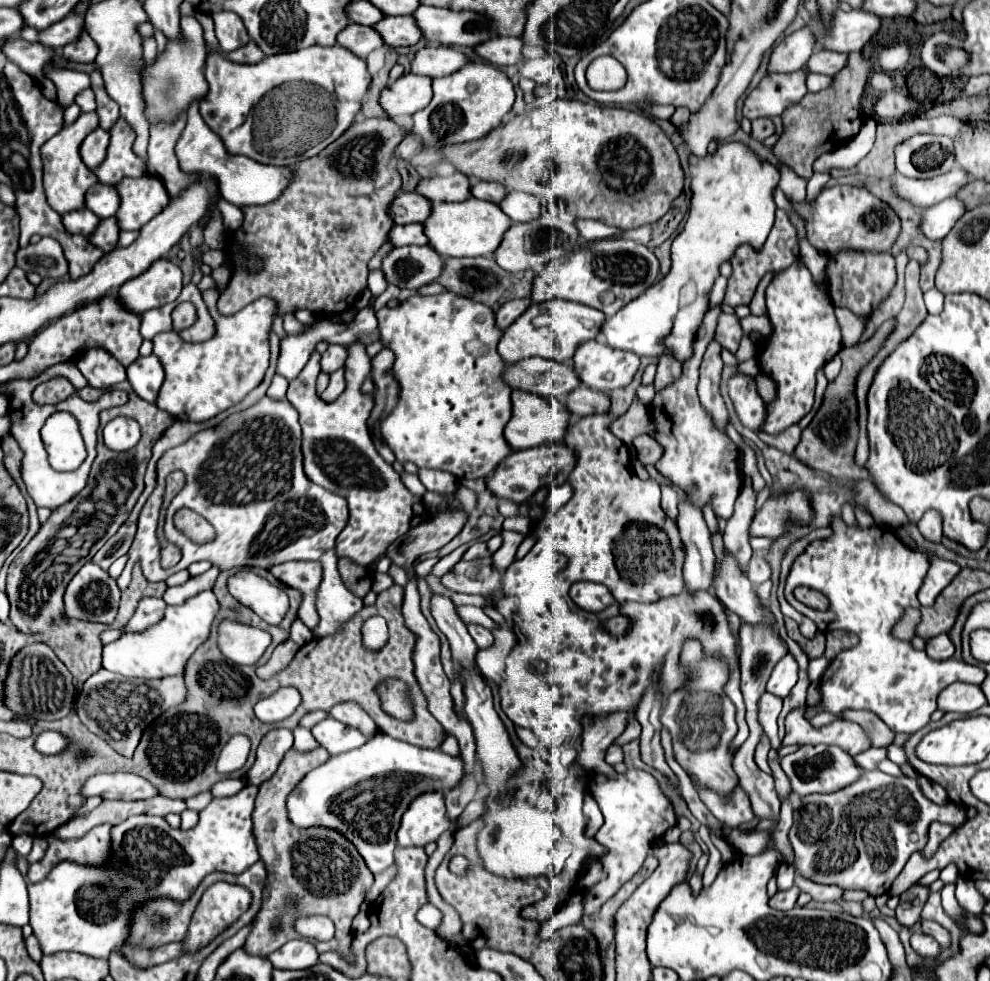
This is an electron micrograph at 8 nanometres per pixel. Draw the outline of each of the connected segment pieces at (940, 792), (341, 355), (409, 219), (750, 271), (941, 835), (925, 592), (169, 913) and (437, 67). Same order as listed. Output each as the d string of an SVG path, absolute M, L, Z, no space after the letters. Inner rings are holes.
M918 777L920 781L920 787L922 787L922 793L930 799L930 801L934 801L934 803L948 803L948 795L946 795L946 791L938 785L938 783L932 783L930 779L926 779L926 777Z
M330 345L328 351L320 359L320 371L332 375L336 369L340 369L344 365L346 357L348 357L348 351L344 345Z
M398 193L394 201L388 207L388 215L396 225L408 225L408 223L424 223L428 217L430 205L424 201L424 197L416 193Z
M776 209L776 223L768 235L768 241L764 245L762 251L754 251L752 247L748 245L740 245L732 259L730 259L730 265L732 265L732 275L728 277L728 287L726 287L726 295L724 295L724 303L730 305L730 307L736 307L736 305L748 305L754 291L756 291L756 285L760 283L760 279L770 273L770 271L780 271L788 265L792 265L794 257L798 257L800 253L800 245L798 245L798 231L796 227L792 225L788 213L784 209ZM778 241L784 241L784 247L778 245Z
M932 823L932 825L930 825L930 839L928 839L926 847L922 849L922 855L924 855L926 859L930 859L930 857L934 855L934 851L938 849L938 845L940 845L952 831L954 831L952 825L946 825L946 823Z
M930 557L930 569L924 579L924 585L918 591L918 600L922 606L932 606L935 603L936 595L958 575L960 567L952 561Z
M212 873L208 875L196 889L196 893L188 899L188 903L172 903L168 899L160 899L160 901L152 901L148 903L146 907L146 913L136 917L134 915L134 925L132 925L132 933L130 933L130 941L134 943L140 943L140 945L150 945L150 947L158 947L162 943L170 943L170 941L184 941L186 939L186 933L188 933L188 925L190 925L190 919L192 919L192 913L196 911L196 905L204 893L206 887L210 887L212 883L216 881L226 881L226 883L234 883L234 885L240 885L236 883L236 875L228 875L228 873Z
M444 45L424 47L424 49L416 51L410 73L436 79L436 77L444 77L444 75L458 71L466 61L468 59L456 49L450 49Z

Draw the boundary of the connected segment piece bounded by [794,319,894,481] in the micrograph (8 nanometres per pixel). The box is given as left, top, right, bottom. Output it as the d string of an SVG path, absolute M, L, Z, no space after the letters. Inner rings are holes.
M894 319L884 321L868 341L842 349L842 371L838 379L828 385L824 405L820 407L808 429L804 429L802 441L794 451L796 459L802 461L804 465L816 471L824 471L826 475L836 479L848 479L848 481L868 479L868 471L864 471L864 467L858 467L854 463L854 447L858 439L858 421L856 421L858 413L856 413L856 399L852 399L852 375L856 375L856 371L860 371L860 367L864 367L864 363L868 363L872 355L876 355L876 351L882 347L884 339L888 337L888 331L892 331L892 323Z

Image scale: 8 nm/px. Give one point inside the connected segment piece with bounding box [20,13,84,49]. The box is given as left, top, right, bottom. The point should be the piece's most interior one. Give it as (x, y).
(64, 31)

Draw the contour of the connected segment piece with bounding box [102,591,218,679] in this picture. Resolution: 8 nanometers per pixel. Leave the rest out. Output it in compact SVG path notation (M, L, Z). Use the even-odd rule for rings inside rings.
M202 591L182 605L166 607L166 613L160 623L152 625L144 633L126 633L118 641L102 649L102 667L124 677L142 677L142 679L162 679L164 675L182 675L184 665L200 643L208 639L210 625L218 613L218 601L212 591Z

